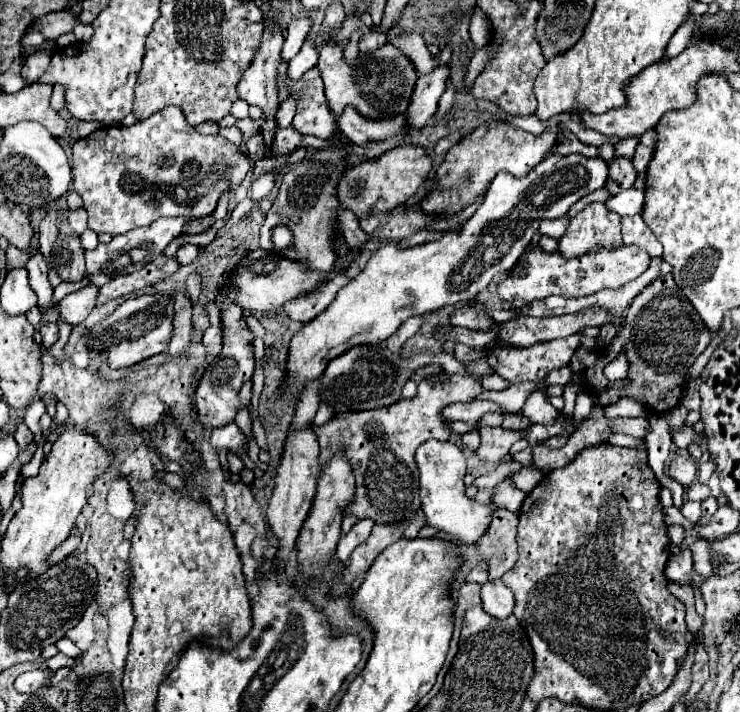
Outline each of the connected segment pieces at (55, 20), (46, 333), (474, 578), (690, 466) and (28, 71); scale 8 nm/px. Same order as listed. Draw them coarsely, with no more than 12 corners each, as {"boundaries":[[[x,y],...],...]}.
{"boundaries":[[[53,12],[41,16],[31,28],[45,40],[71,32],[73,14]],[[57,322],[43,324],[39,334],[43,346],[55,344],[59,338]],[[487,560],[475,566],[467,576],[469,582],[485,584],[488,581]],[[689,456],[669,464],[669,476],[683,488],[697,480],[697,464]],[[49,52],[27,56],[23,78],[35,82],[49,66]]]}

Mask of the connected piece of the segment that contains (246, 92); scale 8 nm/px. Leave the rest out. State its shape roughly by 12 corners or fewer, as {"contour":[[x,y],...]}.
{"contour":[[265,16],[263,40],[255,60],[237,84],[237,96],[259,106],[267,120],[261,128],[271,146],[281,26]]}

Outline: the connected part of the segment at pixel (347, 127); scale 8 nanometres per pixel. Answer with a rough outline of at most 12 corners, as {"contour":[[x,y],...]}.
{"contour":[[355,108],[337,118],[339,130],[359,146],[403,136],[407,116],[369,120]]}

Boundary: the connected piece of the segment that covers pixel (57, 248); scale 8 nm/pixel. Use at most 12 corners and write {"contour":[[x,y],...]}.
{"contour":[[61,232],[49,266],[67,280],[85,272],[79,236]]}

